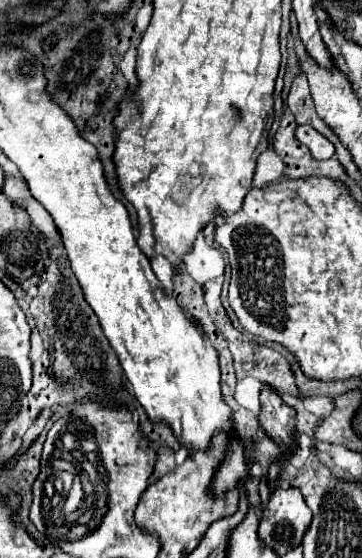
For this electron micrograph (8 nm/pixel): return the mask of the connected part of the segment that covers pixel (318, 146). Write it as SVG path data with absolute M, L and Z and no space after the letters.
M298 125L296 137L310 149L314 159L330 159L336 153L334 145L326 137L322 137L316 129L310 129L310 125Z

